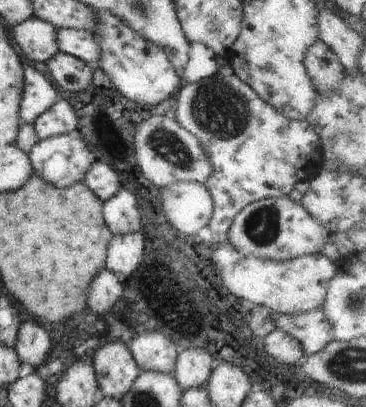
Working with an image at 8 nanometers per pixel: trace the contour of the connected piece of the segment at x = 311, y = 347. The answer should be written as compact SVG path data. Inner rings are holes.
M321 309L293 314L272 311L275 329L290 335L301 346L305 355L312 355L325 348L333 338L331 325Z

